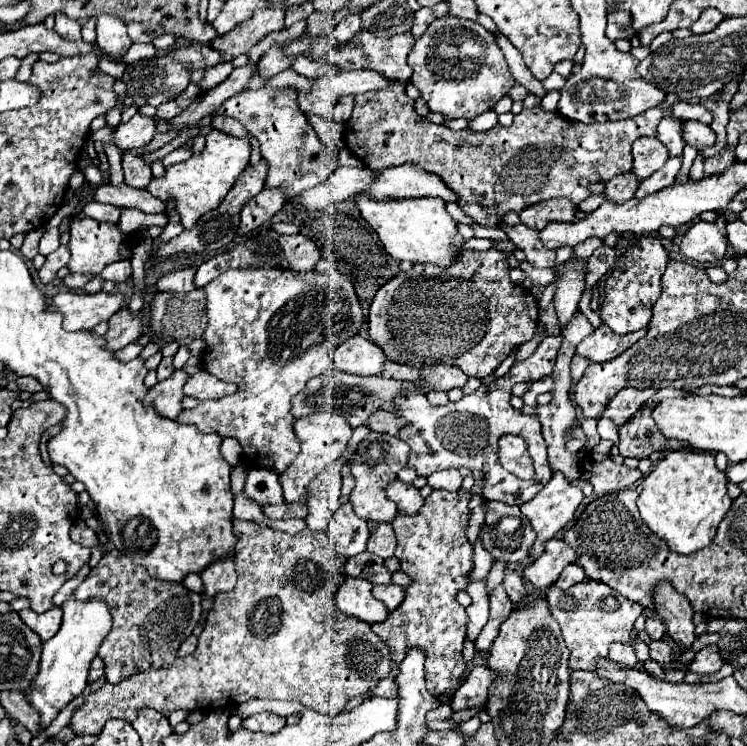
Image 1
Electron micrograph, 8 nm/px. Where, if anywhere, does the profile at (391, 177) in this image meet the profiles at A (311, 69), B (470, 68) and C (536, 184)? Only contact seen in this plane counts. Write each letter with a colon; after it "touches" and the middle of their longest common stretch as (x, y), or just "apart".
A: apart
B: apart
C: touches (426, 171)

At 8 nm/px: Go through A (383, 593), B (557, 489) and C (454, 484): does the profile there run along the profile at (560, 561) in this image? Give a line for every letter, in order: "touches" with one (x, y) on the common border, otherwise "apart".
A: apart
B: touches (544, 548)
C: apart

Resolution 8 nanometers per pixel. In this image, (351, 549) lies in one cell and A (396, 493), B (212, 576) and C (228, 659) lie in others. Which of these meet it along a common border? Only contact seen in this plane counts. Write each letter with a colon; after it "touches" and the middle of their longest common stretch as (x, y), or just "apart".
A: apart
B: apart
C: touches (333, 546)

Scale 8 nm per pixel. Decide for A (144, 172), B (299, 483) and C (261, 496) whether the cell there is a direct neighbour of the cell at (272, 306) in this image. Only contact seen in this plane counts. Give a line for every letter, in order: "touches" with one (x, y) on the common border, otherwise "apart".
A: apart
B: touches (299, 446)
C: touches (270, 469)

